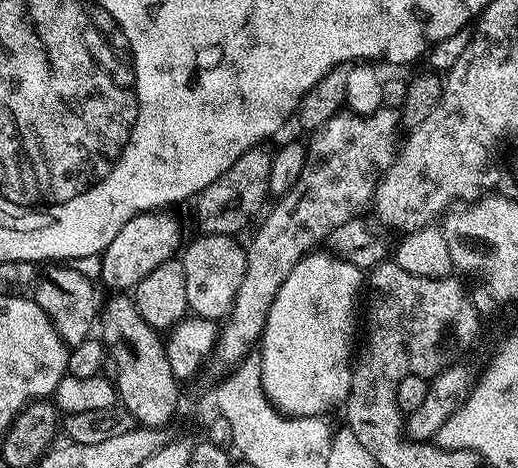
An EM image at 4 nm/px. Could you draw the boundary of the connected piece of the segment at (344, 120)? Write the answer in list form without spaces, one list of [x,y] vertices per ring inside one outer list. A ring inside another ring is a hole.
[[[380,108],[372,114],[355,114],[352,112],[340,112],[334,114],[320,130],[310,135],[311,142],[306,143],[307,159],[305,168],[293,184],[288,194],[282,195],[275,207],[262,215],[258,223],[259,231],[251,238],[251,246],[246,247],[247,267],[245,268],[245,280],[241,280],[241,288],[237,288],[234,305],[227,313],[222,323],[219,338],[215,342],[213,358],[226,368],[234,368],[247,359],[260,345],[263,337],[263,329],[267,323],[267,313],[289,272],[302,260],[312,253],[316,247],[315,242],[325,240],[333,232],[333,228],[341,228],[349,220],[360,217],[363,209],[372,205],[377,185],[377,172],[389,169],[395,163],[397,153],[397,141],[395,133],[401,130],[401,114],[398,109]]]

